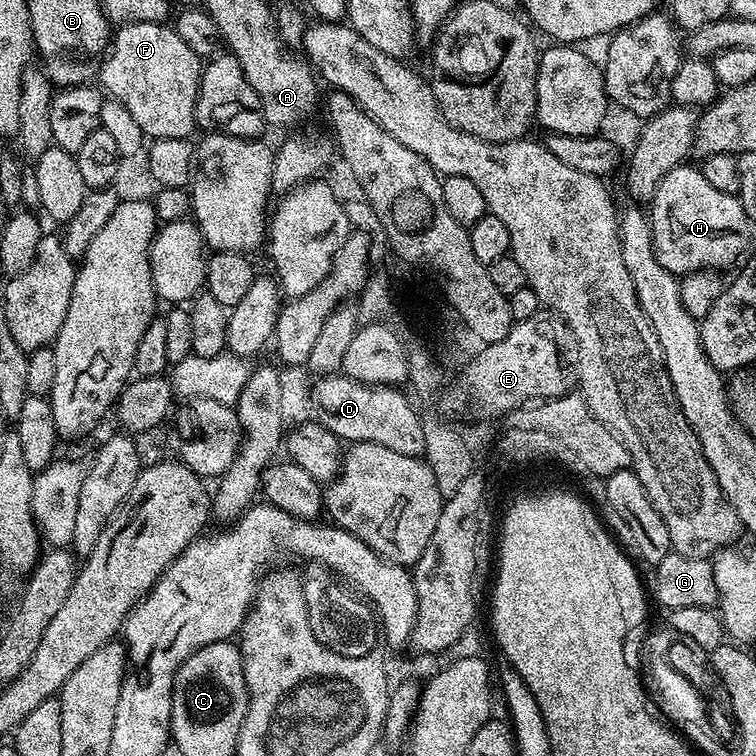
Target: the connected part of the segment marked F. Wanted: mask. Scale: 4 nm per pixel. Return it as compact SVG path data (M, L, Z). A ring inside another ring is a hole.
M167 23L163 24L121 24L115 29L114 35L110 40L110 51L103 57L102 63L98 68L98 80L102 85L103 91L107 93L111 99L122 102L122 106L126 106L126 110L130 110L130 115L138 121L138 126L142 126L145 137L151 138L152 140L165 140L166 138L182 138L183 140L189 139L193 134L192 131L197 131L198 125L196 122L196 99L198 98L198 90L200 89L200 73L202 71L202 58L198 54L194 54L194 50L190 50L190 46L186 46L186 42L182 42L182 38L178 38L175 27L169 26Z

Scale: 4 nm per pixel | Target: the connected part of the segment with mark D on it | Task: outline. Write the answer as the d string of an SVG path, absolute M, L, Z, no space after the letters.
M324 374L316 378L310 398L317 414L317 421L330 430L341 441L349 443L374 442L388 450L397 451L406 457L423 457L425 452L425 430L421 417L410 406L407 398L394 386L358 383L343 374Z

